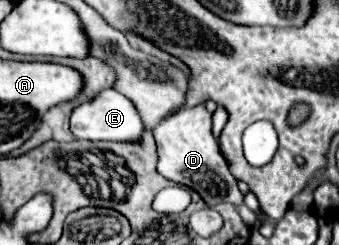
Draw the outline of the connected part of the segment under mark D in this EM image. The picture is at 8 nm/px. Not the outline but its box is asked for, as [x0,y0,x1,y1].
[153,104,253,226]

